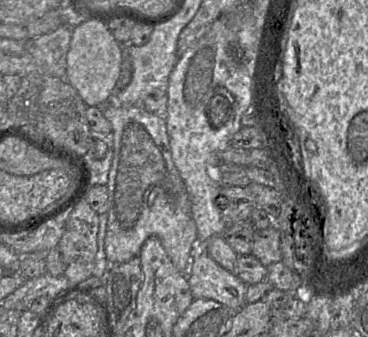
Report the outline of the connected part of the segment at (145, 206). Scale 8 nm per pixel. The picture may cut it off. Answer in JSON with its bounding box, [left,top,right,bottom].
[98,101,198,276]

